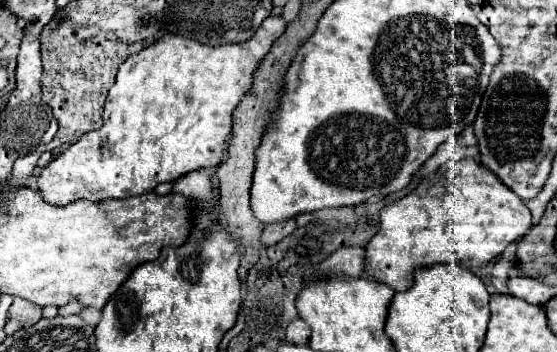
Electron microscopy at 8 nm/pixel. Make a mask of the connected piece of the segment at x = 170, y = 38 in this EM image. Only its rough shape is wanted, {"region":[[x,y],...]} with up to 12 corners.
{"region":[[287,23],[119,67],[103,127],[43,199],[125,199],[221,165],[231,113]]}

